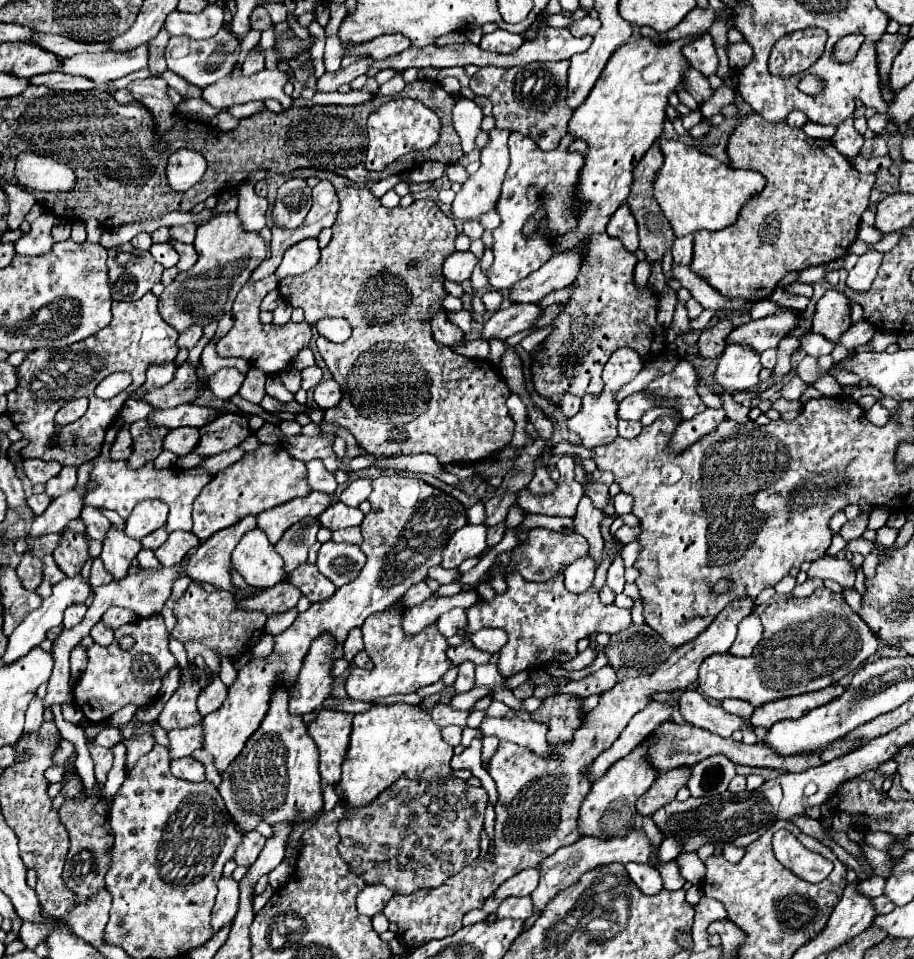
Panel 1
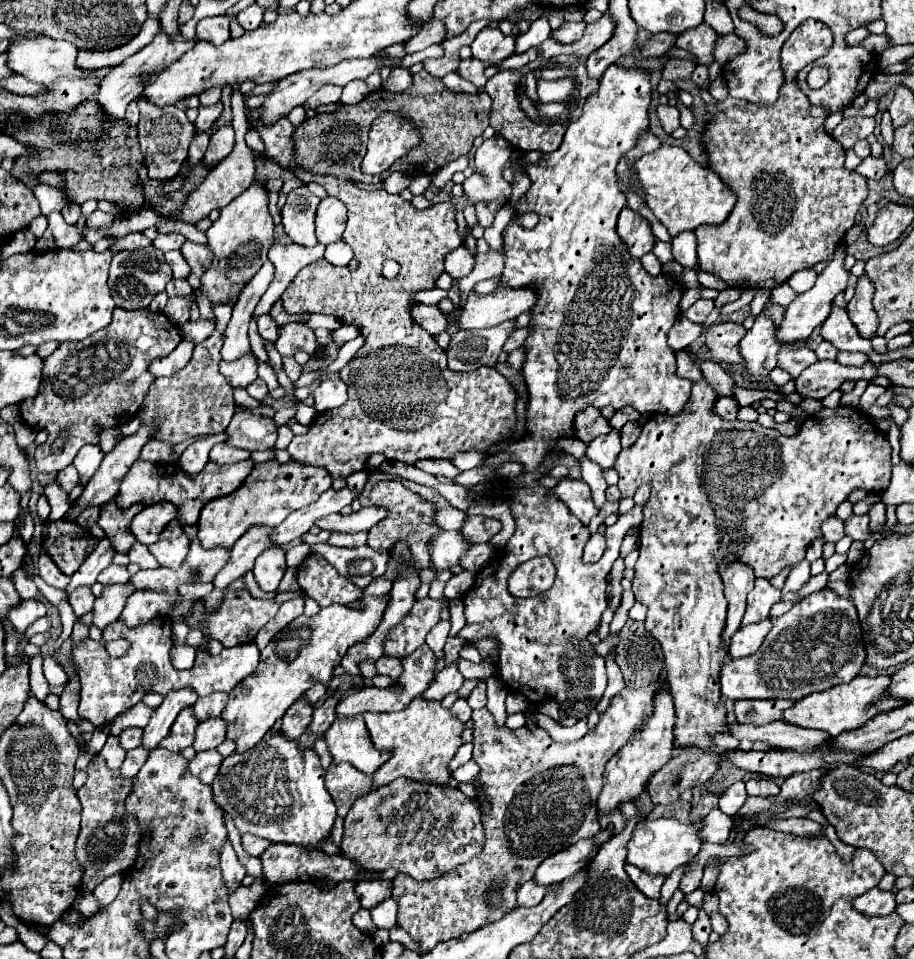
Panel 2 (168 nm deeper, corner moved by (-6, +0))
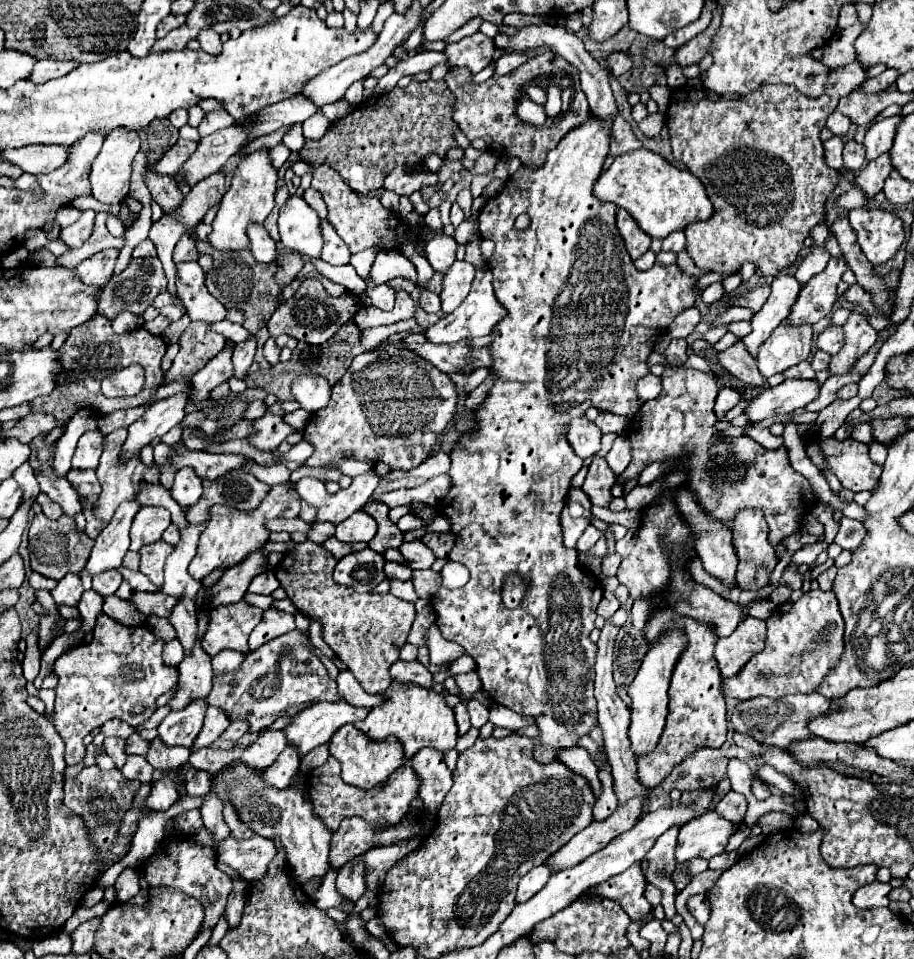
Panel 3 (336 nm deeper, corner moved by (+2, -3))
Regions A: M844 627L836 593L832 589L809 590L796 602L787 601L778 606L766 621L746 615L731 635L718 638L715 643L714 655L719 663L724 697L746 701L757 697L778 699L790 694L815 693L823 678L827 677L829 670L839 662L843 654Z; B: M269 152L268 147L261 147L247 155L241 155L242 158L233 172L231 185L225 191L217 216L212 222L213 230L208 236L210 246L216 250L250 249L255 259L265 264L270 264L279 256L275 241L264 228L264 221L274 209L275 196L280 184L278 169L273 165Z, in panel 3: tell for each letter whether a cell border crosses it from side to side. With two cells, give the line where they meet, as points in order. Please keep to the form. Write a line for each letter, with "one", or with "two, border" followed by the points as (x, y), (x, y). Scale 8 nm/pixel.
A: two, border (766, 621), (763, 647), (737, 673), (726, 677), (722, 681)
B: two, border (263, 225), (253, 222), (246, 229), (245, 233), (250, 248)

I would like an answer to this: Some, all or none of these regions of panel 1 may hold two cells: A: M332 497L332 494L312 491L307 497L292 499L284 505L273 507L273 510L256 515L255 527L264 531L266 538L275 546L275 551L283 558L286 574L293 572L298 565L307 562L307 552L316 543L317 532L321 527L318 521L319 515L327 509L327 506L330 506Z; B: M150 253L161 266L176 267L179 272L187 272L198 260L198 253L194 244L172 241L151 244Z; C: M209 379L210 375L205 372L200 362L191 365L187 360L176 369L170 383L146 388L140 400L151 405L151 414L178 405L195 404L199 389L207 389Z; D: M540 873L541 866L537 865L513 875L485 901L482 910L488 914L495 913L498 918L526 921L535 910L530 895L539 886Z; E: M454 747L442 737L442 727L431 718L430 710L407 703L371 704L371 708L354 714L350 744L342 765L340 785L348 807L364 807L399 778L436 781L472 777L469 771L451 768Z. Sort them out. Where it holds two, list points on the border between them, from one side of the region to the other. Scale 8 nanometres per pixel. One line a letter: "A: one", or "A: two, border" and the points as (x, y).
A: two, border (317, 518), (305, 517), (295, 522), (280, 537), (275, 546)
B: two, border (170, 242), (169, 244), (179, 258), (176, 266)
C: one
D: two, border (529, 896), (507, 896), (495, 908), (494, 912)
E: one

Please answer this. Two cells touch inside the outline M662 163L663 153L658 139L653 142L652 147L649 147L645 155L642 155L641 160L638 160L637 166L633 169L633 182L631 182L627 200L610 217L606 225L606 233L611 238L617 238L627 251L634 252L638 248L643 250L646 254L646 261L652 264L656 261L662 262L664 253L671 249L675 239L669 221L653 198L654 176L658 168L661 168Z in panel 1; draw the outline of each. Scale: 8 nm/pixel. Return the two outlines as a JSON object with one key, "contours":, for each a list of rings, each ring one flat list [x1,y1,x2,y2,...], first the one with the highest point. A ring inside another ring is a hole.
{"contours":[[[655,140,652,147,642,155,638,160,637,166,633,169,633,182,631,182,630,192,626,202,629,205,631,213,636,220,638,226,638,236,640,240,639,249,646,254,646,261,654,264,654,262,662,262,663,255,671,249,675,239,675,234,671,228,669,221,662,214,661,207,653,198,653,182,654,176,658,168,663,163,663,153,660,147,660,140]],[[627,202,610,217,606,225,606,233,611,238,617,238,627,251,637,251,640,245,638,226]]]}

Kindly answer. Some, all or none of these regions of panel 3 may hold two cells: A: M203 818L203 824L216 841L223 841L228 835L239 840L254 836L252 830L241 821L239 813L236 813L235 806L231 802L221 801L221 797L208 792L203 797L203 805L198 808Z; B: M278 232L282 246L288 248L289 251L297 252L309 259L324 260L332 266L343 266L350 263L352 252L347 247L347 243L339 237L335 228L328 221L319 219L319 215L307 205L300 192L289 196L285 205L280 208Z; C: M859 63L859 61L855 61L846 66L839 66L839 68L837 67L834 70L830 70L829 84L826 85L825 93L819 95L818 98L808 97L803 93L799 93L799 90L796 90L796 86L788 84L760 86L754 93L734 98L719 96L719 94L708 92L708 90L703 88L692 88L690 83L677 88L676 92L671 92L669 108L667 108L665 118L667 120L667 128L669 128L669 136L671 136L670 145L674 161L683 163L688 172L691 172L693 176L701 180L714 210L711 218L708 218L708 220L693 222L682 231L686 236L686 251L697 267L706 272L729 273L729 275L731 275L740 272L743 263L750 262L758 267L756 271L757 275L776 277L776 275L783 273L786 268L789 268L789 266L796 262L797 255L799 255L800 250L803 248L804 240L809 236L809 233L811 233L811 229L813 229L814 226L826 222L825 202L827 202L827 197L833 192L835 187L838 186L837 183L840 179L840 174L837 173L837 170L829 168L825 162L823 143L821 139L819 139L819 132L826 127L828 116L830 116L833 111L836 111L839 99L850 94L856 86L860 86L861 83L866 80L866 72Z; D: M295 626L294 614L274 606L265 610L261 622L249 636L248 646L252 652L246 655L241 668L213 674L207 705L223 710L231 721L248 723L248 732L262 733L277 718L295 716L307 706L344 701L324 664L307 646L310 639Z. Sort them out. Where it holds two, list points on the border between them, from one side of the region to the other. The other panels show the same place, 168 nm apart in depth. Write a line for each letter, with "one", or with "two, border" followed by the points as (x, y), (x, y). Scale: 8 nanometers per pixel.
A: two, border (225, 802), (223, 804), (222, 816), (230, 834)
B: two, border (321, 220), (323, 243), (320, 258)
C: one
D: two, border (295, 629), (273, 637), (252, 651)

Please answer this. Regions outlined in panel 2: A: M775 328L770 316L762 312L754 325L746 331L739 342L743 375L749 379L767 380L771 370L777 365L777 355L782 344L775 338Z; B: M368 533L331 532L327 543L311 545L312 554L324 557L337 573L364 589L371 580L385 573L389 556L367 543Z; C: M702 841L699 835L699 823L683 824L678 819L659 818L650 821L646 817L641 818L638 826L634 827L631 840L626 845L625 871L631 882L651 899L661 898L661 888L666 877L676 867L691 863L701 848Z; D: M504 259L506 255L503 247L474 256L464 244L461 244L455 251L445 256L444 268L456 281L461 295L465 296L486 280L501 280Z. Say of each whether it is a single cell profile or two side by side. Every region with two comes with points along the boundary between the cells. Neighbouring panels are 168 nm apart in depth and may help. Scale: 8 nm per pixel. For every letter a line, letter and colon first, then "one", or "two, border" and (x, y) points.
A: one
B: two, border (328, 542), (336, 546), (347, 547), (366, 544)
C: two, border (626, 863), (629, 862), (639, 866), (649, 874), (665, 877)
D: two, border (475, 256), (474, 265), (471, 270), (456, 282)

